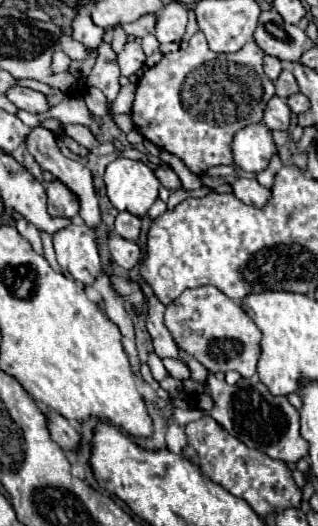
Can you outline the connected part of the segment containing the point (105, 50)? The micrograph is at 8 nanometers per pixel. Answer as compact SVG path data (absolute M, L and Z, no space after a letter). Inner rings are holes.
M104 43L98 49L98 59L88 77L88 85L98 87L108 97L110 105L116 99L120 91L120 67L116 63L116 51L112 49L110 43Z

